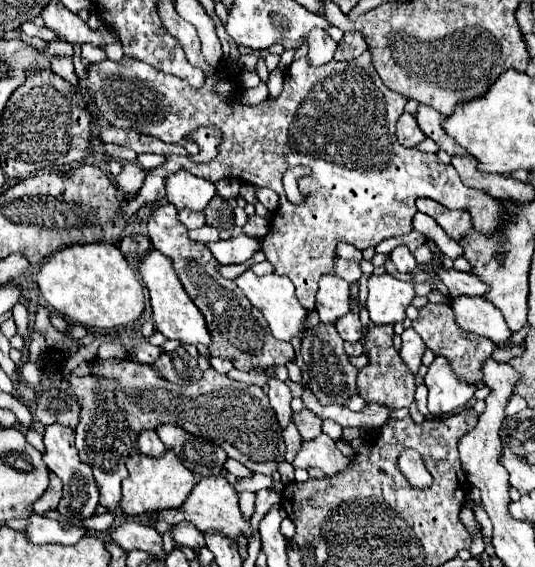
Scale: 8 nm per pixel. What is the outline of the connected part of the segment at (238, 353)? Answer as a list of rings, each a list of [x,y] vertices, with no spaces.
[[[173,204],[159,206],[147,220],[149,236],[161,254],[169,256],[173,262],[173,270],[177,272],[187,296],[195,302],[195,306],[205,316],[207,328],[213,336],[213,342],[209,346],[211,356],[227,358],[235,364],[237,370],[249,372],[255,366],[273,366],[273,364],[287,364],[295,358],[293,346],[287,342],[279,342],[271,336],[267,322],[263,316],[255,314],[255,308],[251,302],[239,292],[237,284],[225,276],[219,274],[219,262],[215,256],[211,256],[207,246],[195,244],[187,238],[187,230],[177,220],[177,210]]]

